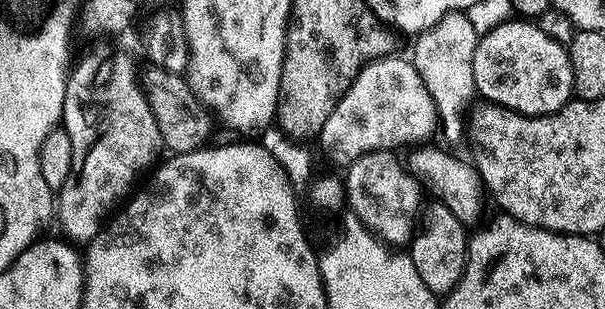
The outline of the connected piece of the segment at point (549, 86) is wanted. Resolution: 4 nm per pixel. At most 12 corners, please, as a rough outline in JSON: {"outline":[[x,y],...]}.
{"outline":[[510,18],[478,39],[482,101],[552,116],[574,95],[566,45]]}

